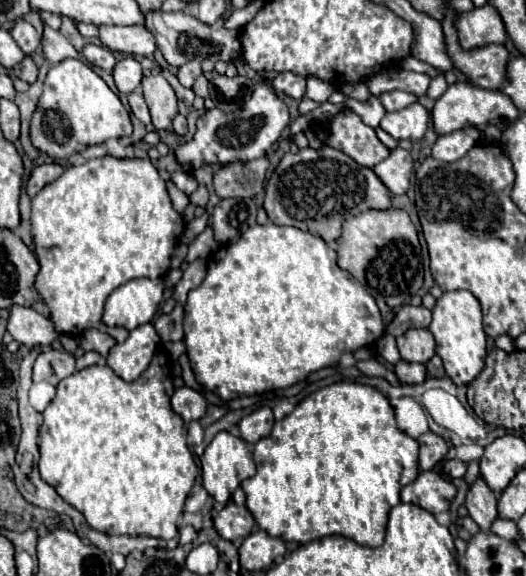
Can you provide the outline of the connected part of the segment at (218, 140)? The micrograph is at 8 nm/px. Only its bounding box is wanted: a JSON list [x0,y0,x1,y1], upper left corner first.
[176,81,290,167]

